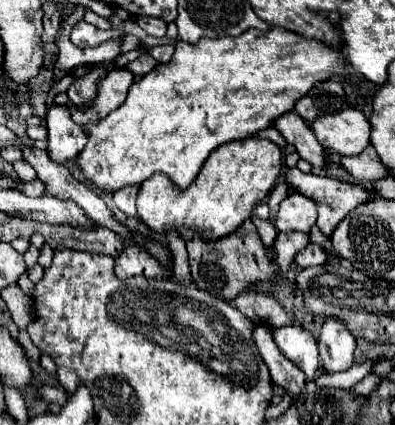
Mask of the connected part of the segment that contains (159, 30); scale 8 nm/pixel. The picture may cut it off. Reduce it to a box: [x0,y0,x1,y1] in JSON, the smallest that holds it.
[137,17,167,37]

